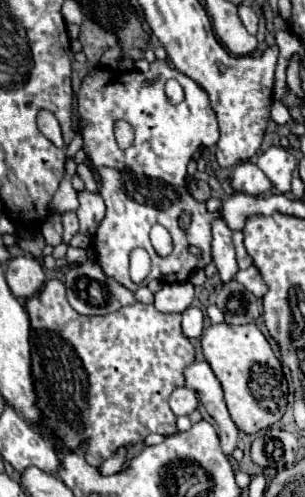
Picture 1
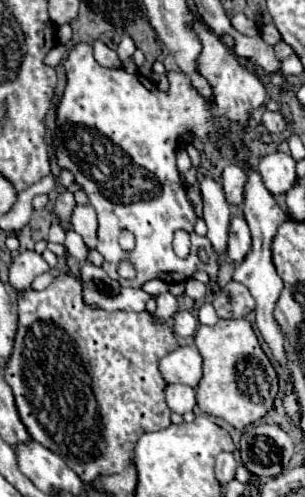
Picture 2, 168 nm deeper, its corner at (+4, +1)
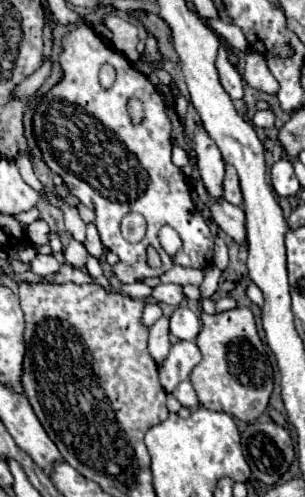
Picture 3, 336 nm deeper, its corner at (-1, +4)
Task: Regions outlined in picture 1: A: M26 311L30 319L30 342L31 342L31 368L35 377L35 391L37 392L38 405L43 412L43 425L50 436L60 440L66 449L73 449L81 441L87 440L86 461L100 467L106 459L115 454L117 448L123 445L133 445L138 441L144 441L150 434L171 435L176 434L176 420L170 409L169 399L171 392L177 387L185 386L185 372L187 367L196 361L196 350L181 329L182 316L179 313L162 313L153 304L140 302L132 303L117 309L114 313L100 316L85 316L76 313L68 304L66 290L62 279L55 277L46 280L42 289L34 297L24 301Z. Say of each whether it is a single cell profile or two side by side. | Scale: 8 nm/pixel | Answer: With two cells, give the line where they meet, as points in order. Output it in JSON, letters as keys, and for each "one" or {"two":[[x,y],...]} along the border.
{"A":"one"}

